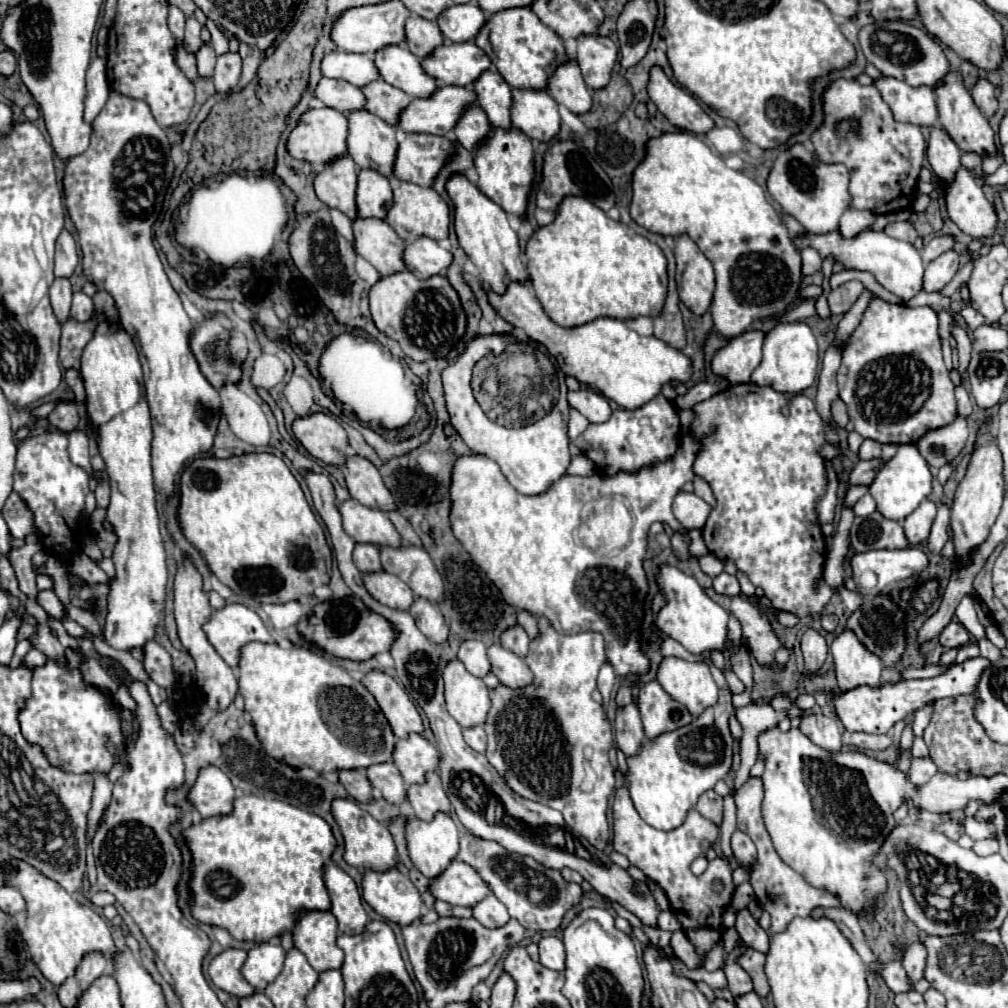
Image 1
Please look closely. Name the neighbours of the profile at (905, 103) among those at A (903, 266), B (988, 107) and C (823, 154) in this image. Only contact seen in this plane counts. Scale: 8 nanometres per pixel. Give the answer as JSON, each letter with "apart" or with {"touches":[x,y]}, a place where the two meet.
{"A":"apart","B":"apart","C":{"touches":[892,110]}}

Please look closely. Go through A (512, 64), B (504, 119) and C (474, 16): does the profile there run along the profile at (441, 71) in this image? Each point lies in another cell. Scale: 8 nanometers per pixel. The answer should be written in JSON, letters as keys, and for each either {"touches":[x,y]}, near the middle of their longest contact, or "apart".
{"A":{"touches":[483,51]},"B":{"touches":[480,74]},"C":{"touches":[459,42]}}

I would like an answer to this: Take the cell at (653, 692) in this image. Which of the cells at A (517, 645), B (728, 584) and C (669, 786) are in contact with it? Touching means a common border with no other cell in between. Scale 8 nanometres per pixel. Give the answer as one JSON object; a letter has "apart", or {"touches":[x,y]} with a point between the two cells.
{"A":"apart","B":"apart","C":{"touches":[670,731]}}

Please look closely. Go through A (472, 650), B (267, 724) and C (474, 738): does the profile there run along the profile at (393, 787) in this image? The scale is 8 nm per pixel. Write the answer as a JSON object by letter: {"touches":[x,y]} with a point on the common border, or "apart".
{"A":"apart","B":{"touches":[377,763]},"C":"apart"}

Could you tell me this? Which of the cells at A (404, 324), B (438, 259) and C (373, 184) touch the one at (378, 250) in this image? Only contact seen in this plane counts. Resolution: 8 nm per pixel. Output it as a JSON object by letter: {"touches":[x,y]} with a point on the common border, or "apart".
{"A":{"touches":[393,273]},"B":{"touches":[403,256]},"C":{"touches":[371,217]}}

